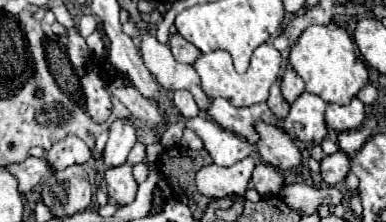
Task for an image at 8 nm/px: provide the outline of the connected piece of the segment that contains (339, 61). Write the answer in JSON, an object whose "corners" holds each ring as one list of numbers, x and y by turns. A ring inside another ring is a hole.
{"corners":[[317,24,303,30,291,48,289,62,293,70,305,80,305,90,321,96,325,102,347,104,367,84,367,68,353,38,337,24]]}

